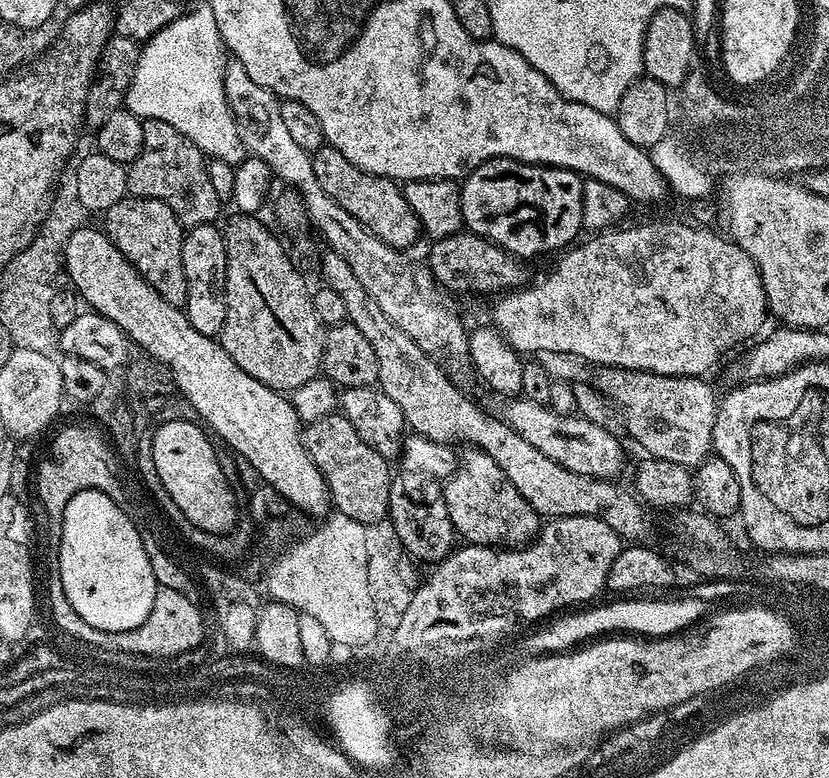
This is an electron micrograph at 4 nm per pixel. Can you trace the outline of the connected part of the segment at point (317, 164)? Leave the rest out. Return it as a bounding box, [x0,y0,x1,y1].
[311,146,422,250]

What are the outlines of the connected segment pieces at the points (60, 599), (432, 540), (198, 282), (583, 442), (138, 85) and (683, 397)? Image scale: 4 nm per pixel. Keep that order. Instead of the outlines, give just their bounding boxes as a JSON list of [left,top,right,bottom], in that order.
[[50,576,200,653],[387,471,458,562],[182,223,226,337],[502,398,624,481],[126,7,246,166],[594,368,718,470]]

